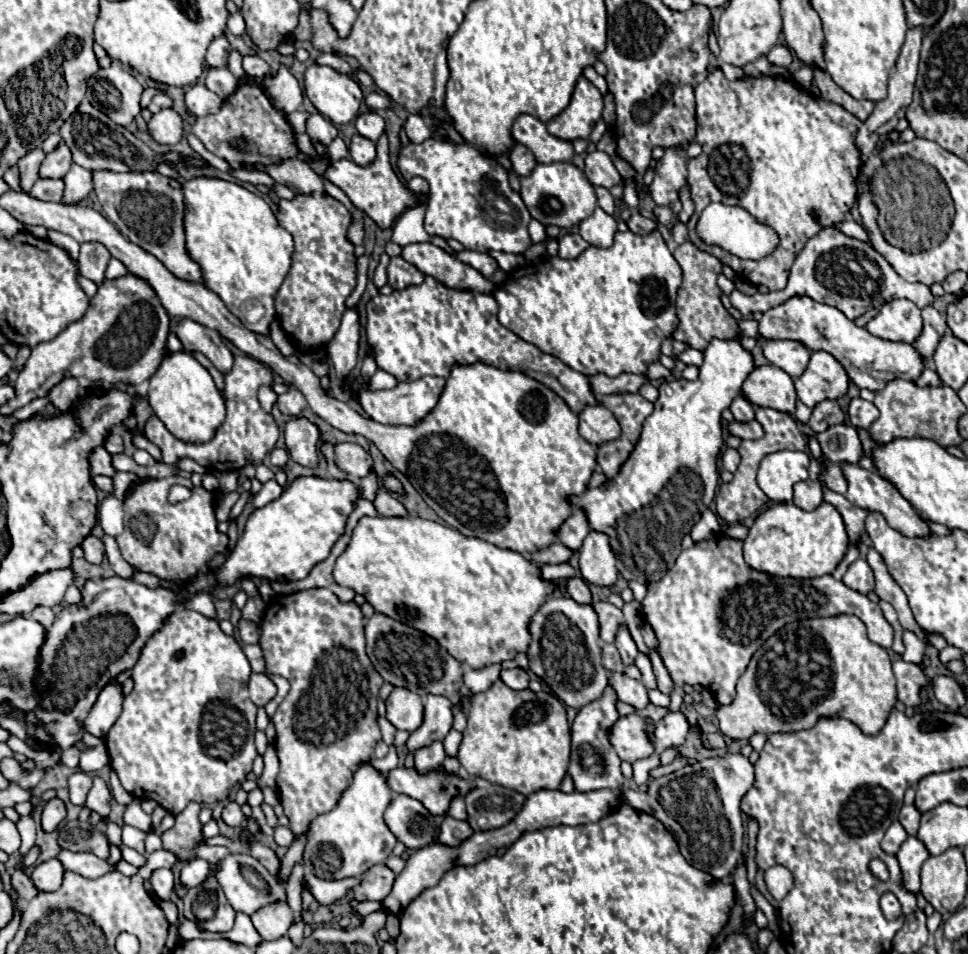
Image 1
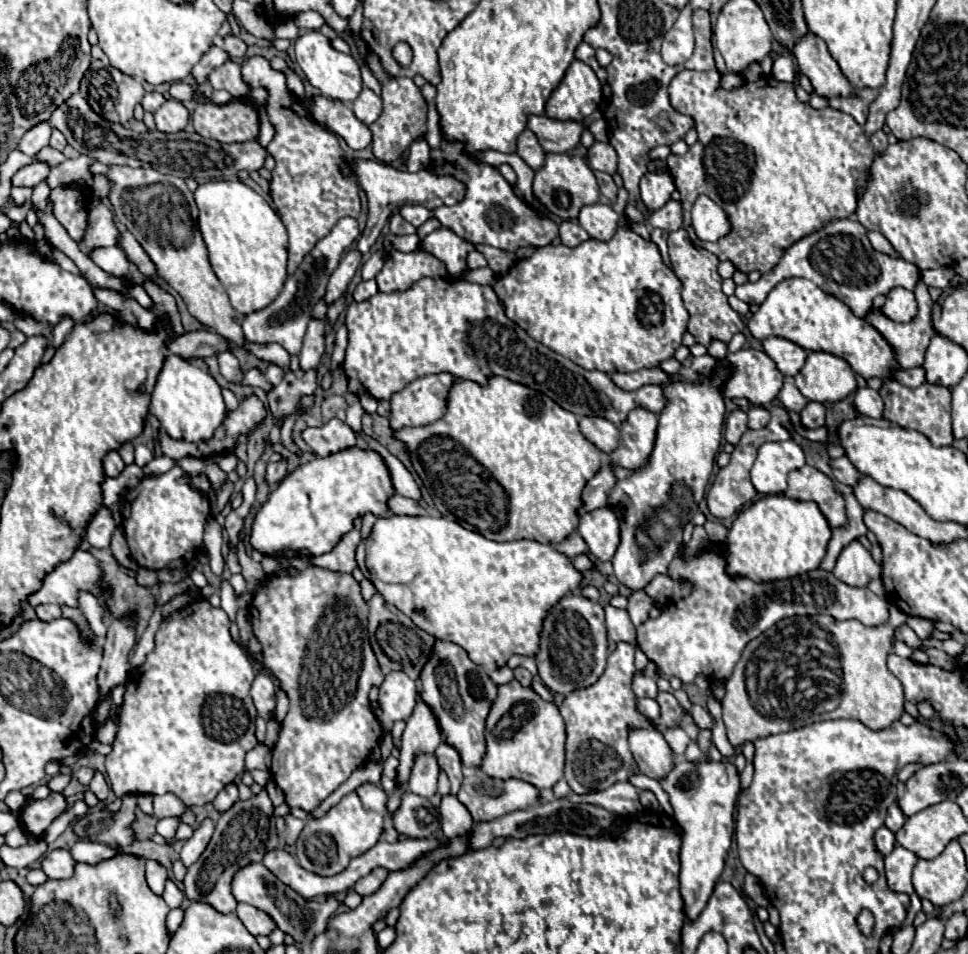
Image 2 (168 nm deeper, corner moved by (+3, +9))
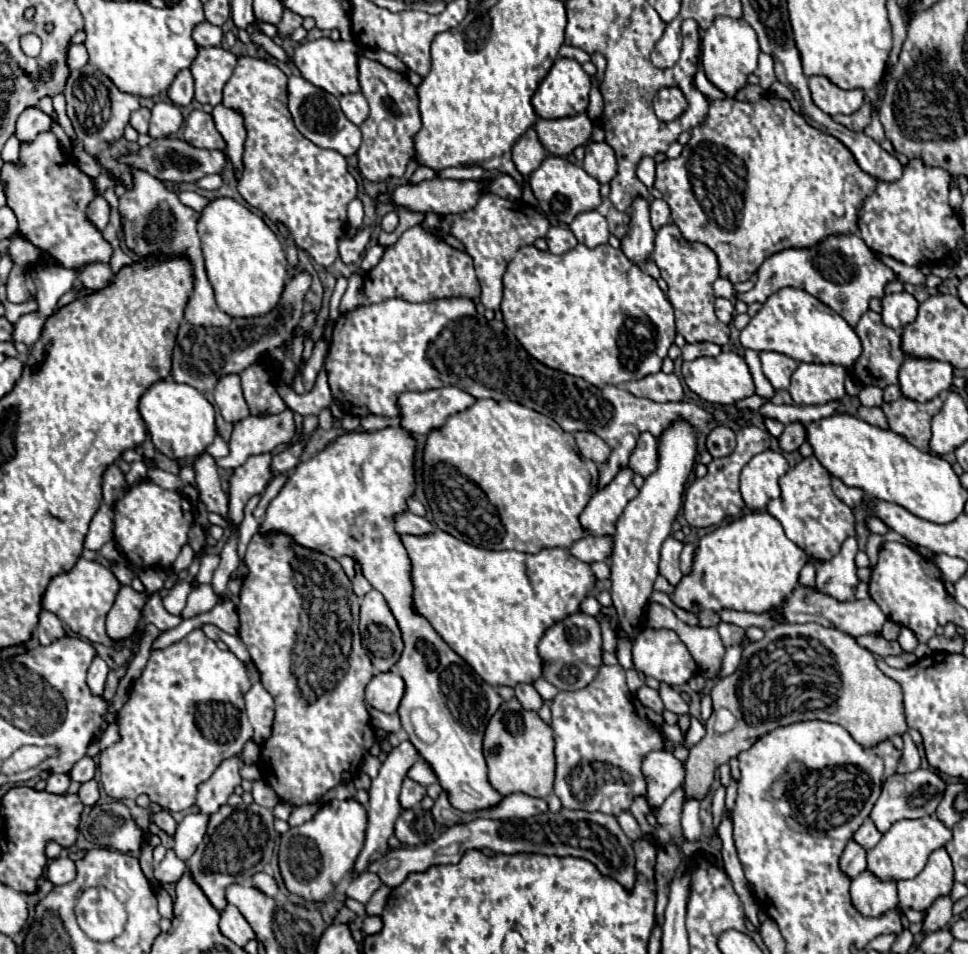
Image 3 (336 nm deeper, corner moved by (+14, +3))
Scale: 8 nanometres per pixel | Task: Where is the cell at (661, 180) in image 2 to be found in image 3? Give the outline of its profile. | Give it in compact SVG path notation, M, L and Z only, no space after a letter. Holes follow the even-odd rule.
M636 197L630 207L630 225L628 233L622 239L622 251L636 265L644 263L654 249L654 229L650 225L650 201L644 197Z

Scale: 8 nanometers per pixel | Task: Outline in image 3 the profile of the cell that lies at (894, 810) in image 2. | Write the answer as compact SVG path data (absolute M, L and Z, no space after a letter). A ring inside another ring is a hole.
M866 819L864 825L858 829L858 833L854 833L854 841L858 841L860 845L866 845L866 849L872 849L878 841L880 841L882 833L876 829L874 821Z

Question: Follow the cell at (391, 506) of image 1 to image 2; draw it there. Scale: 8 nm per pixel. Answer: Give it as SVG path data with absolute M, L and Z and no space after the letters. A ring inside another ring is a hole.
M393 495L389 499L389 509L395 515L427 515L427 511L417 501L401 497L401 495Z

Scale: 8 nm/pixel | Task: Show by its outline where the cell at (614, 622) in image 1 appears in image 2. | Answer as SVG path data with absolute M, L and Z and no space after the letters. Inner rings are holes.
M611 605L605 607L605 617L607 617L607 635L611 641L619 643L619 641L625 641L625 643L633 643L633 647L637 645L635 641L635 625L631 623L627 611L623 609L615 609Z

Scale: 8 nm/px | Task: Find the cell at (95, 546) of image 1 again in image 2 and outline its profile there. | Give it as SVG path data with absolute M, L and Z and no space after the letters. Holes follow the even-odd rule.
M101 507L95 519L87 527L87 541L91 543L91 547L105 549L109 547L109 541L115 529L117 529L117 521L113 519L113 513L107 507Z

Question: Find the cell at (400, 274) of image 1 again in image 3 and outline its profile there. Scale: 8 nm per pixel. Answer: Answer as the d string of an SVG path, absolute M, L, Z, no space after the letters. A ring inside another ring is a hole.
M420 225L408 229L396 245L388 247L382 261L364 277L364 305L382 303L392 297L406 301L432 301L442 297L480 297L474 263L468 253L452 249L442 239L434 237Z

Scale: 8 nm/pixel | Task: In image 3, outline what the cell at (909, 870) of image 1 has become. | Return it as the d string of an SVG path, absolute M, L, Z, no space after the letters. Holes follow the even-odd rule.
M872 871L860 873L850 887L852 905L862 915L882 915L886 909L898 907L898 893L896 893L896 881L880 881Z

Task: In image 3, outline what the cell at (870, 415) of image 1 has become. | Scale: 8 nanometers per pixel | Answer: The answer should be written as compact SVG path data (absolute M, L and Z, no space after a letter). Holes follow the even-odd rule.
M860 405L860 407L858 407L858 417L860 417L862 421L870 423L870 425L876 425L876 427L882 427L882 429L888 427L886 417L884 417L884 413L882 413L880 407L862 407L862 405Z

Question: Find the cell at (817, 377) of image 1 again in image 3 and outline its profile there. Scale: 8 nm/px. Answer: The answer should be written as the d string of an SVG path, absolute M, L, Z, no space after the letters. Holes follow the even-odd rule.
M800 363L788 391L798 405L826 405L846 395L844 379L846 369L840 365Z

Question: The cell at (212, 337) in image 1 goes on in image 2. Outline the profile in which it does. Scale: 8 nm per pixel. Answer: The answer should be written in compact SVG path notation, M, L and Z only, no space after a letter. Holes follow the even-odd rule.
M227 351L227 353L219 353L217 359L219 359L219 369L221 369L221 375L225 377L225 381L227 383L241 383L243 371L239 367L237 357Z

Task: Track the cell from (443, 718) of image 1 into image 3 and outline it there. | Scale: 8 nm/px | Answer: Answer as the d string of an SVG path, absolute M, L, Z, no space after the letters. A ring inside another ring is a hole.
M406 739L402 741L398 747L392 749L392 753L386 757L386 761L380 767L380 773L376 779L372 779L372 787L370 787L370 803L368 803L368 829L366 829L366 843L364 849L360 851L356 865L354 865L354 875L362 873L366 869L366 865L370 865L370 861L374 861L374 857L382 857L382 853L386 853L388 849L388 839L394 833L394 821L398 819L398 813L402 813L402 805L400 805L400 787L402 781L406 777L406 773L410 771L410 767L420 759L418 749Z

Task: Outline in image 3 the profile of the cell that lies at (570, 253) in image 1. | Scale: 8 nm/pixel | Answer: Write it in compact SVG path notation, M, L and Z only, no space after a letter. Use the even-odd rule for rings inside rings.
M550 227L548 235L546 235L546 243L548 243L548 249L550 253L566 253L570 249L574 249L578 245L574 233L568 229L568 227Z

